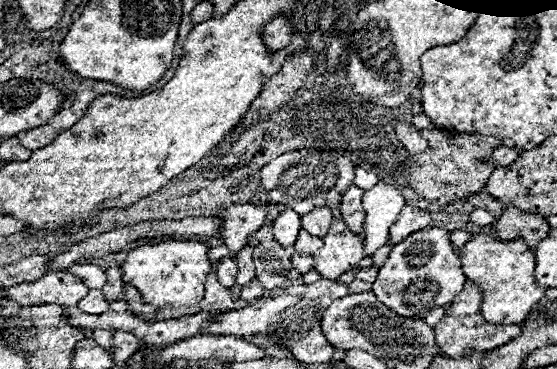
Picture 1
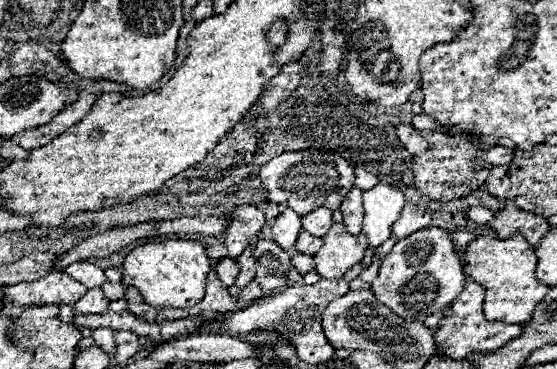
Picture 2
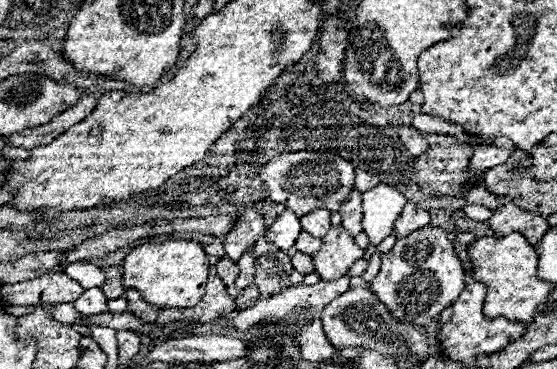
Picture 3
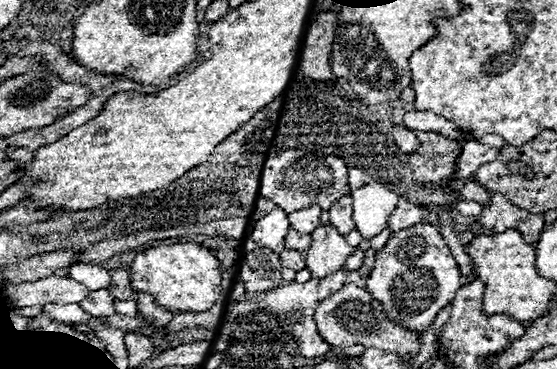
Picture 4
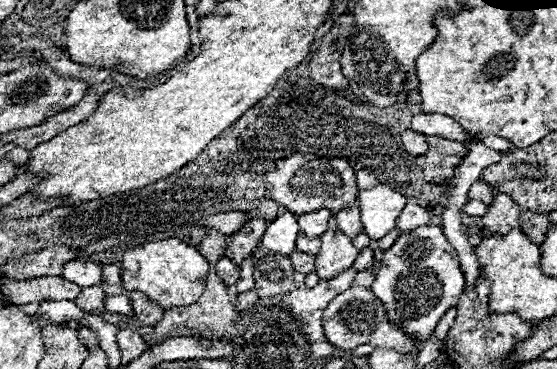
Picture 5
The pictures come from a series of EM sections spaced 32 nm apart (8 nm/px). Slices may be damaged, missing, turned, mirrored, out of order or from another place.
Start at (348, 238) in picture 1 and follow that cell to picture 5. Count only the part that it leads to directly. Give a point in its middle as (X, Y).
(338, 254)

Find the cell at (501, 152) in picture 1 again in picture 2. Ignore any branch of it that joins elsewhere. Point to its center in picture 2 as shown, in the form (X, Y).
(497, 156)

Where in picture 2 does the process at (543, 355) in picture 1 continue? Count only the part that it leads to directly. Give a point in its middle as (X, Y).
(549, 354)

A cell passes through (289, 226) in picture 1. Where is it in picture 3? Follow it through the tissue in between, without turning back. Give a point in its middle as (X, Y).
(285, 233)

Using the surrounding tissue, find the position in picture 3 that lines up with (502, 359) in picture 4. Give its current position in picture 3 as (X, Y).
(505, 360)

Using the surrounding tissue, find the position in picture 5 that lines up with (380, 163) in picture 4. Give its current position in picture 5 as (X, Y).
(388, 166)

